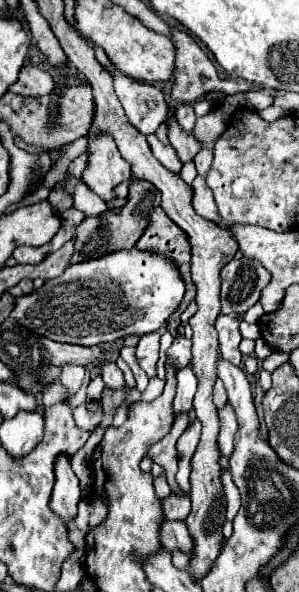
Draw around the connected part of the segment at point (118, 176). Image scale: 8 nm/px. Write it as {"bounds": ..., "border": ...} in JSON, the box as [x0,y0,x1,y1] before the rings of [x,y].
{"bounds":[82,135,130,201],"border":[[[96,135],[88,145],[90,161],[82,175],[82,181],[104,201],[116,199],[114,187],[130,177],[128,161],[122,159],[118,147],[110,135]]]}

